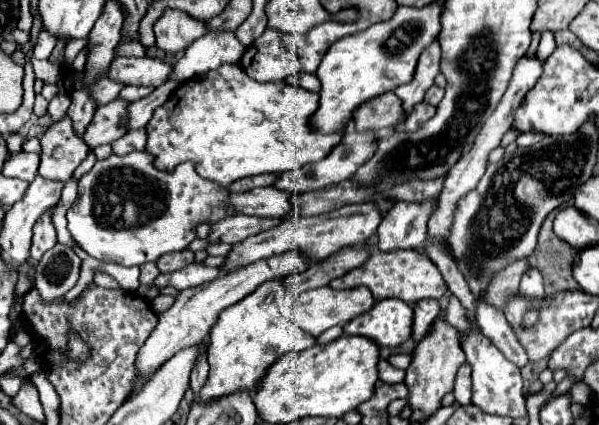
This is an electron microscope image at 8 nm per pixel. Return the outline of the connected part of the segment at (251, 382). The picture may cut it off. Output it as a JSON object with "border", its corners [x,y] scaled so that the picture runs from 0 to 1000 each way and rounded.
{"border":[[[451,656],[434,671],[424,689],[367,736],[361,765],[351,779],[351,887],[341,901],[337,920],[327,929],[327,944],[354,944],[361,934],[384,929],[401,915],[414,915],[421,925],[431,911],[444,868],[461,849],[461,840],[487,826],[501,831],[528,807],[528,793],[518,793],[518,784],[497,774],[491,755],[471,746],[471,736],[464,732],[467,708],[477,694],[484,694],[484,680],[474,671],[474,656]]]}

